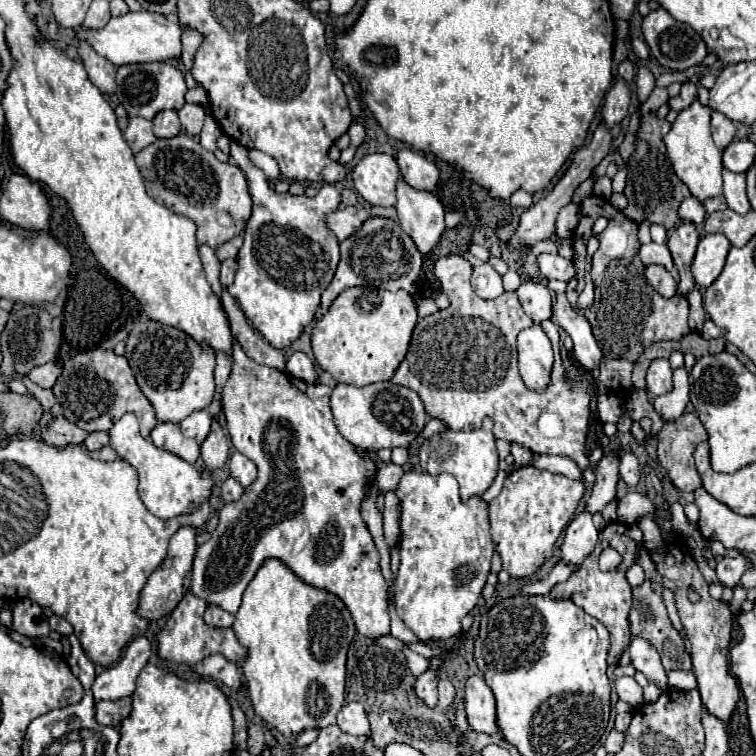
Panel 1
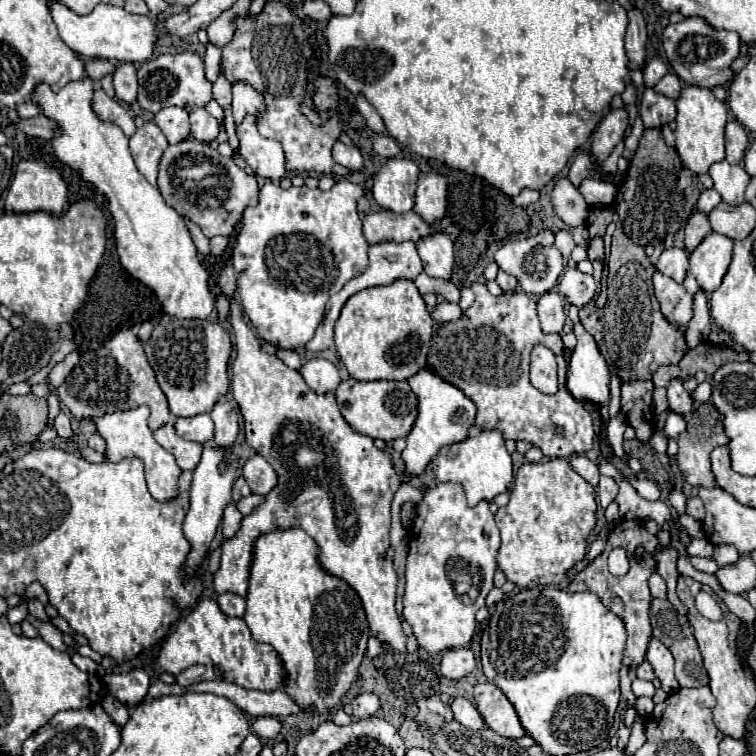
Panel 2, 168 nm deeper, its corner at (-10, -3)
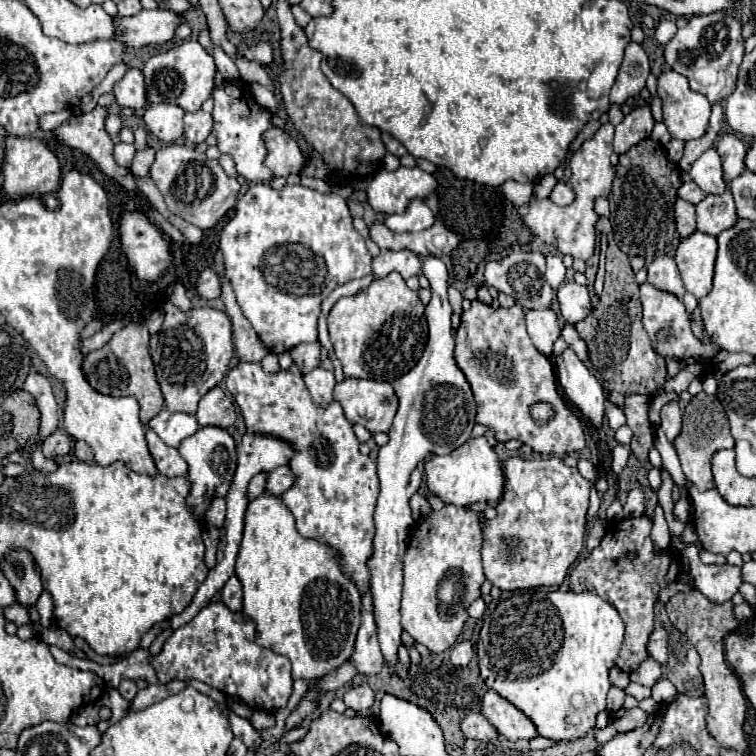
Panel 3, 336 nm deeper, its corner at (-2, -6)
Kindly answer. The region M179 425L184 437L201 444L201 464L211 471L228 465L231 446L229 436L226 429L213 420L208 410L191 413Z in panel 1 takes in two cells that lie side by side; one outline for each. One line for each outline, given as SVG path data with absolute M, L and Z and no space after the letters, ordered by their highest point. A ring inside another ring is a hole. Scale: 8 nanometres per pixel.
M208 410L196 411L188 415L179 425L184 437L195 439L197 443L202 444L212 430L212 420Z
M212 420L212 430L201 444L200 463L209 470L222 469L230 458L230 440L219 422Z

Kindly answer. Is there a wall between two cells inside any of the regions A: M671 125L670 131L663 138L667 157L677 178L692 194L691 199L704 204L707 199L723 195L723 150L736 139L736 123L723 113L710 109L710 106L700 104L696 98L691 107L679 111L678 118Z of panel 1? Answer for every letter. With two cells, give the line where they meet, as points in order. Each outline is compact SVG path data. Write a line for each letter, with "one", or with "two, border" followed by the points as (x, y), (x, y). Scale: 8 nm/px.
A: two, border (713, 110), (710, 114), (710, 134), (713, 143), (722, 152)

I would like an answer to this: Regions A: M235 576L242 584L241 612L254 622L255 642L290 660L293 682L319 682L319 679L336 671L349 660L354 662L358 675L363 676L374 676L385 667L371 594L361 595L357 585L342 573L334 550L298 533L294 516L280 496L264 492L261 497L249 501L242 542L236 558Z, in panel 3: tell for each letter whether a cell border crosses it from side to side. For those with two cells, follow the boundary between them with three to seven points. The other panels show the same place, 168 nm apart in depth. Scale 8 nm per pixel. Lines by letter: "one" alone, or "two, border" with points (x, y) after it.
A: two, border (362, 595), (360, 600), (360, 624), (354, 638), (350, 659)

